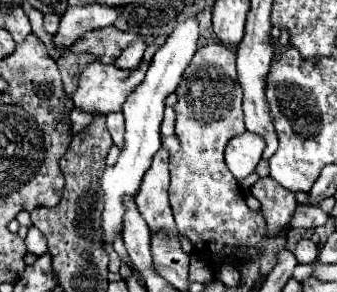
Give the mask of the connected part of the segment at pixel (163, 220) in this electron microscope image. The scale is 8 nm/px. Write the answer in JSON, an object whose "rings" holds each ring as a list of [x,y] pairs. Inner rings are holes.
{"rings":[[[165,148],[157,150],[151,162],[151,168],[145,172],[145,178],[141,182],[141,190],[135,196],[135,202],[151,230],[173,232],[173,235],[181,240],[182,250],[191,255],[194,251],[193,245],[190,240],[179,234],[171,214],[171,206],[167,198],[167,188],[169,188],[167,160],[169,160],[169,152]]]}

